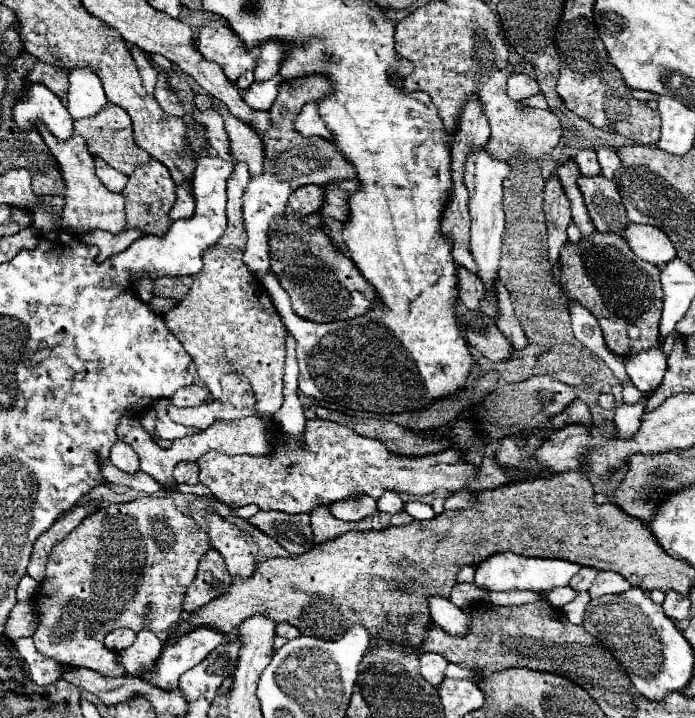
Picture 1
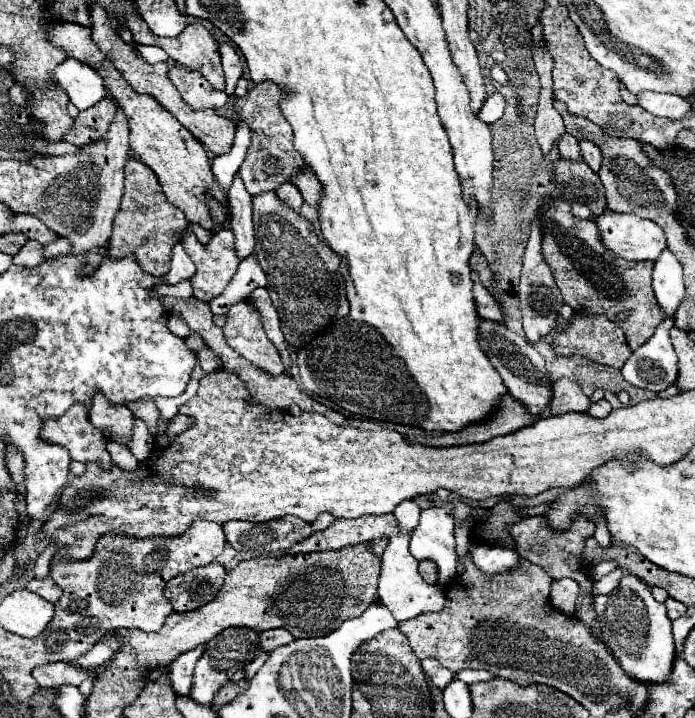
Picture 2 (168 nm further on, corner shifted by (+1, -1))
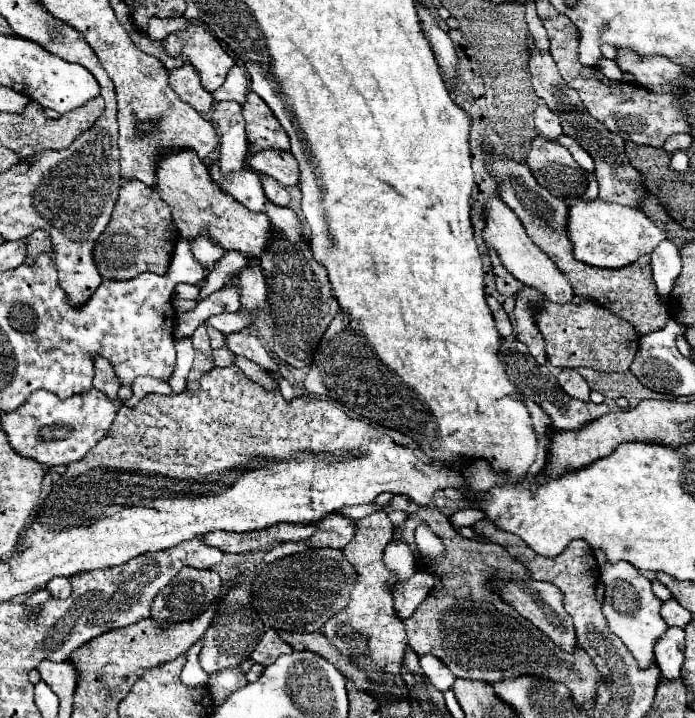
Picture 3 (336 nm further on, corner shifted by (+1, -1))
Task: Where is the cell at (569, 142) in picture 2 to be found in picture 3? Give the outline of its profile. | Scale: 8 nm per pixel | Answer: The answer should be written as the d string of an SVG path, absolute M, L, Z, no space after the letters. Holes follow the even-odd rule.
M540 104L540 106L536 108L536 112L534 112L534 122L536 122L538 132L540 132L544 138L552 140L552 142L556 142L556 140L564 134L564 132L562 132L562 126L560 126L560 122L558 122L558 116L556 116L554 112L550 112L550 110L546 108L546 104Z

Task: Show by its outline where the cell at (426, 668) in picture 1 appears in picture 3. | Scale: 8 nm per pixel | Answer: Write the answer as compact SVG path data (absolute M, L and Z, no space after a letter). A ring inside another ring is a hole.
M426 654L420 658L420 666L422 666L422 672L430 678L430 682L440 690L440 692L446 692L452 688L454 684L454 674L450 674L450 670L446 668L446 664L442 664L438 658L434 658L432 654Z

